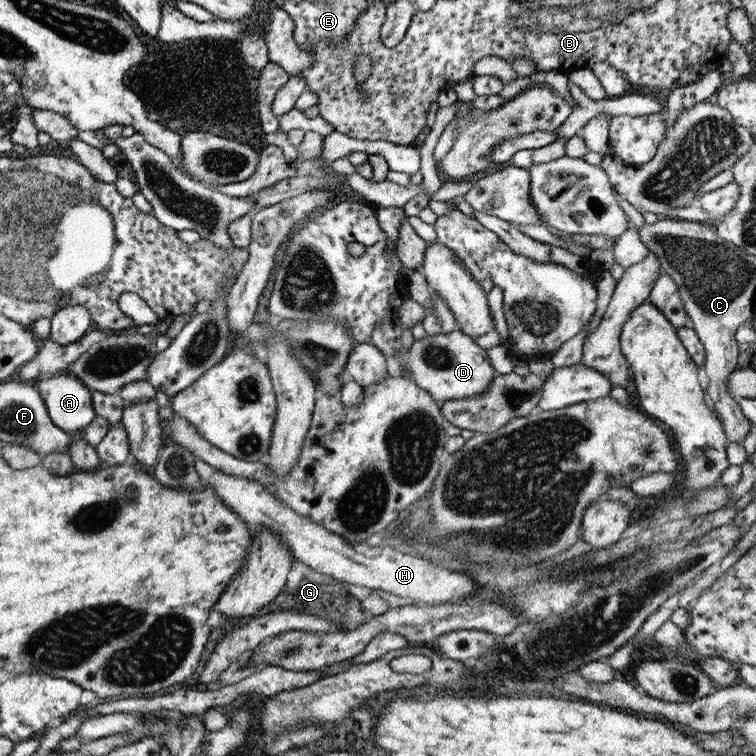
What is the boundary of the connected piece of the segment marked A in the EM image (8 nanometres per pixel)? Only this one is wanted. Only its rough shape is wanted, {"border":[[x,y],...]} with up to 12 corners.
{"border":[[69,374],[32,381],[67,434],[93,416],[90,390]]}

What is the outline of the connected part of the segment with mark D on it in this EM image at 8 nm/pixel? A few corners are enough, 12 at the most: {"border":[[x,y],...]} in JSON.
{"border":[[458,328],[425,335],[397,362],[419,390],[481,396],[496,371]]}

